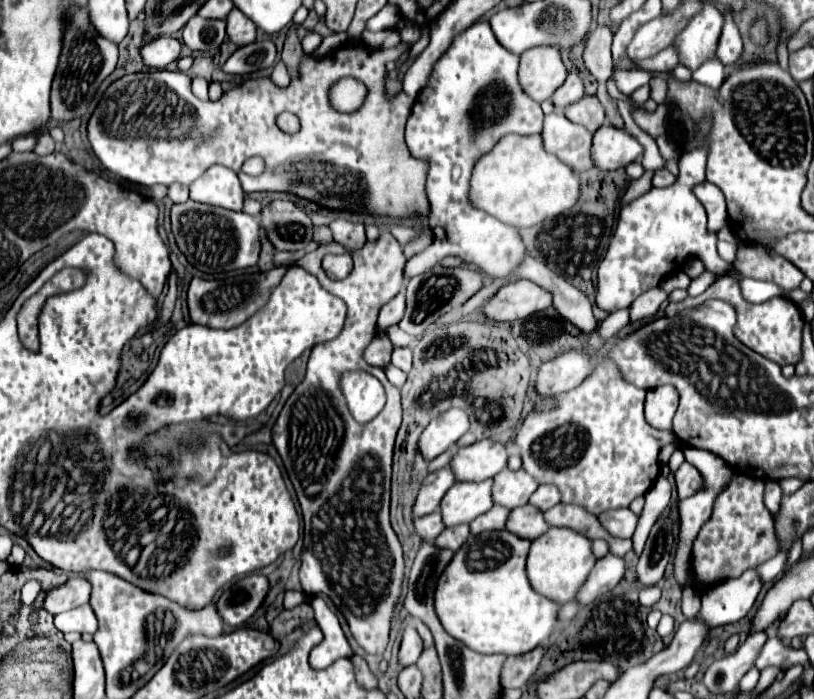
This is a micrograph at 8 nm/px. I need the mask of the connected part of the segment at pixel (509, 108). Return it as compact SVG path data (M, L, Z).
M478 20L464 32L456 34L448 50L438 58L428 78L426 88L420 92L412 106L412 114L406 122L406 144L416 158L424 158L430 162L426 194L432 206L432 214L428 224L434 232L434 242L420 254L412 256L404 266L404 284L416 274L426 272L438 264L444 256L460 256L466 264L474 264L490 278L504 278L504 280L518 280L514 274L522 260L526 258L526 248L520 240L516 228L510 228L496 220L494 216L474 208L468 200L468 186L470 186L470 172L478 160L478 156L486 154L504 134L540 134L542 132L542 108L538 102L530 100L520 84L518 84L518 56L508 52L496 40L488 20Z

